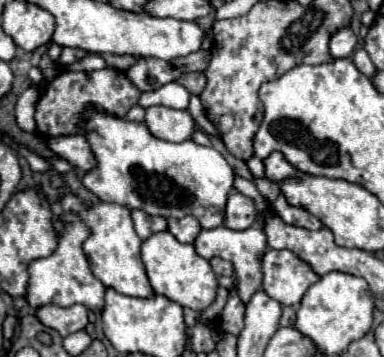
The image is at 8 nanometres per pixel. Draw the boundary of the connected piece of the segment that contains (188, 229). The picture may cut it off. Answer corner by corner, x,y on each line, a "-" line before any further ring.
169,217
167,225
169,225
169,233
181,243
193,243
197,233
201,231
201,225
195,217
181,217
181,219

